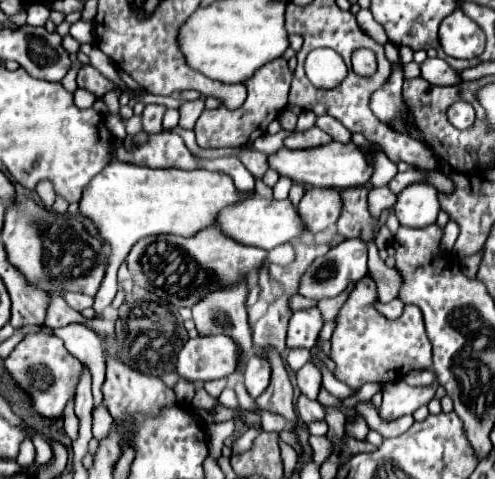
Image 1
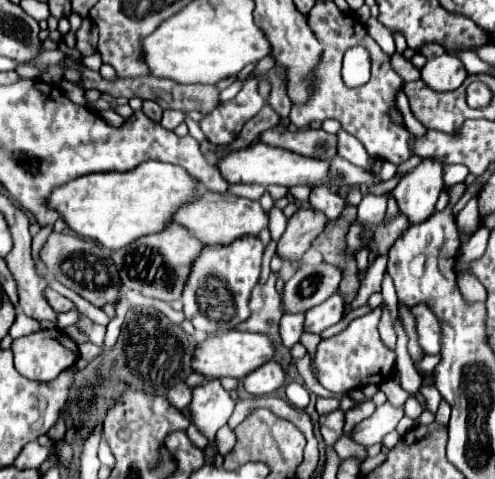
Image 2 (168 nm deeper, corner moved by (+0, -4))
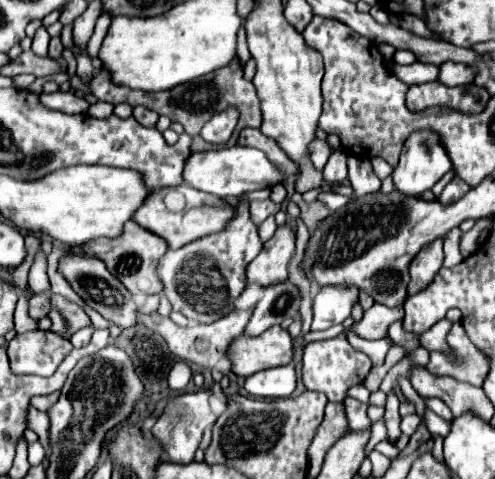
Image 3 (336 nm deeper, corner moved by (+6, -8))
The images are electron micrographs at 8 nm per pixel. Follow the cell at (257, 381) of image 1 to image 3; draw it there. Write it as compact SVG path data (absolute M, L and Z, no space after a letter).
M288 364L288 366L256 372L246 378L244 388L250 396L288 398L296 388L296 370L292 364Z

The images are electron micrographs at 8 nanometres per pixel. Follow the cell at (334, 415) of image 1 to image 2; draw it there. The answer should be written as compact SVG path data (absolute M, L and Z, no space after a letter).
M340 436L340 438L336 440L334 450L338 452L338 456L340 456L342 460L346 460L346 458L350 458L350 456L366 458L366 450L364 450L360 444L356 444L356 442L352 442L350 438L346 438L346 436Z

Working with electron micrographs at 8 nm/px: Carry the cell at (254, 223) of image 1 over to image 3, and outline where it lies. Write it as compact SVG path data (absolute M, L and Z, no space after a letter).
M180 184L180 186L148 192L146 200L136 210L132 220L138 226L148 228L156 236L162 236L166 240L168 248L176 250L200 236L206 236L210 232L218 232L220 228L224 228L224 224L228 224L228 220L232 218L232 212L234 212L234 208L228 206L226 202L222 202L218 196L196 192L194 188Z

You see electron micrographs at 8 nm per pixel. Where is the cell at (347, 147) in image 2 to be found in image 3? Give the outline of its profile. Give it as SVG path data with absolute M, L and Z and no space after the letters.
M352 154L348 156L348 180L356 196L378 192L382 186L382 180L374 174L370 162L362 156L352 156Z

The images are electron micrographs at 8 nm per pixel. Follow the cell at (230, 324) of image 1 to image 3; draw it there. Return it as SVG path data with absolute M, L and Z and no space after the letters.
M242 196L234 206L234 218L224 230L198 238L178 250L168 250L156 266L156 274L164 284L164 294L172 304L172 310L182 312L186 318L198 322L214 322L234 310L234 300L246 286L246 266L262 248L258 228L248 214L248 198Z

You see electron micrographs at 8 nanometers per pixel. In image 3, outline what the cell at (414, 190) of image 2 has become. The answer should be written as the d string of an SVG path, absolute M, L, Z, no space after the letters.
M418 130L418 132L412 132L404 142L400 162L394 168L392 178L394 178L394 186L406 196L420 196L424 190L430 190L448 170L452 170L452 160L440 136L434 130Z

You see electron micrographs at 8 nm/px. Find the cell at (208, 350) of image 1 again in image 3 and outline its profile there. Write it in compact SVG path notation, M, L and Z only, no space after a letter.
M272 326L260 336L238 336L228 350L232 372L238 376L250 376L254 372L286 366L294 358L292 336L282 326Z

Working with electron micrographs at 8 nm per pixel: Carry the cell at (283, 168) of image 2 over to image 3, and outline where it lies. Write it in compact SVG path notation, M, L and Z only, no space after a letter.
M232 146L232 148L222 148L222 150L192 152L184 164L184 184L192 186L200 192L216 194L220 198L242 196L246 192L274 186L278 182L282 182L280 172L276 172L276 168L272 168L272 164L268 164L268 158L264 156L264 152L260 152L256 148Z

